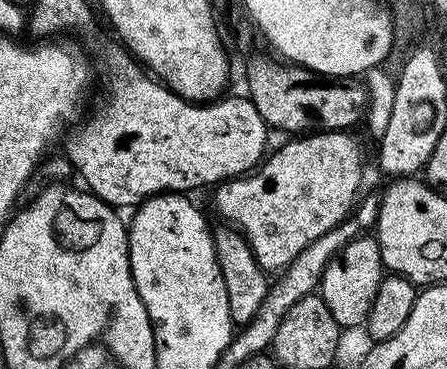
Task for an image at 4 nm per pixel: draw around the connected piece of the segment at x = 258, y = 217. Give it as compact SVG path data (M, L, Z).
M350 130L317 131L292 138L295 139L292 143L276 151L274 148L254 171L237 179L228 179L214 188L215 207L223 218L220 220L243 235L265 272L282 272L301 249L313 245L317 237L329 233L352 214L360 198L359 186L363 183L363 147L358 137L351 134L355 133Z

